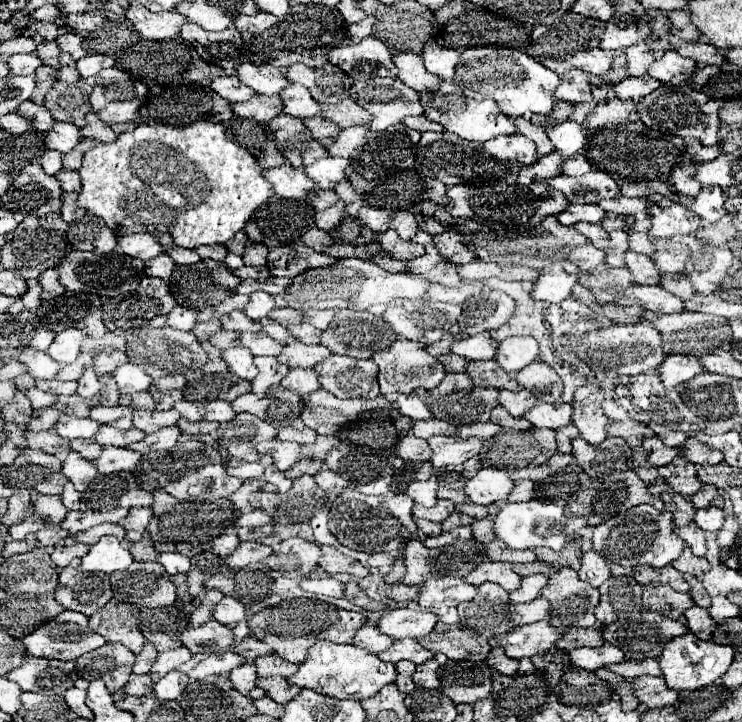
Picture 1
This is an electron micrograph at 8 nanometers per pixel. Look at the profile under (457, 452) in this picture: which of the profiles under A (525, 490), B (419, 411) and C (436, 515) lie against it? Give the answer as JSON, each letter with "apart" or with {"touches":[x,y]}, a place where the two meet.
{"A":"apart","B":"apart","C":"apart"}

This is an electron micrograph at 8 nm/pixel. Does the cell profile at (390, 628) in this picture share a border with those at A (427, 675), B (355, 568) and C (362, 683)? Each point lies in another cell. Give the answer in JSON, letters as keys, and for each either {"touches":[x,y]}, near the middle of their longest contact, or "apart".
{"A":"apart","B":"apart","C":"apart"}

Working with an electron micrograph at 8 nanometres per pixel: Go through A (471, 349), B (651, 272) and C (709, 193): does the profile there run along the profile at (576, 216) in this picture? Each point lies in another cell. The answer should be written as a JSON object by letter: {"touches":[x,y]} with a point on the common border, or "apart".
{"A":"apart","B":"apart","C":"apart"}

